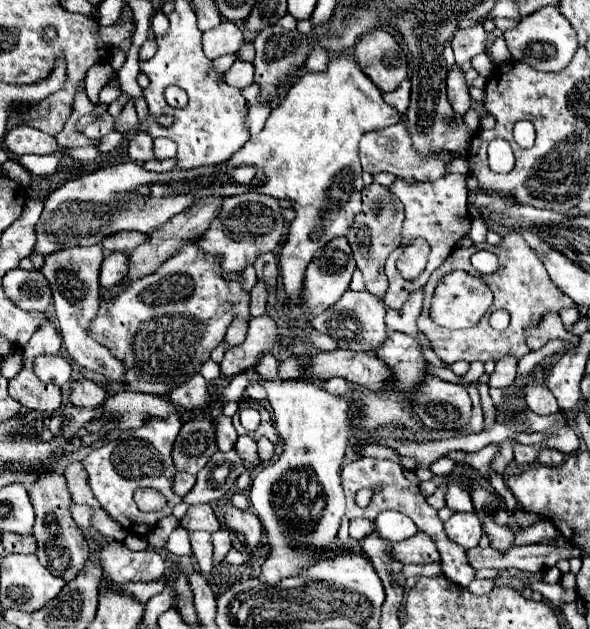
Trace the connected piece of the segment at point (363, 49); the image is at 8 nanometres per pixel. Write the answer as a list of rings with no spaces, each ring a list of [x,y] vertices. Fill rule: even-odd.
[[[374,29],[364,35],[352,53],[364,75],[380,91],[394,91],[408,75],[406,53],[384,29]]]

